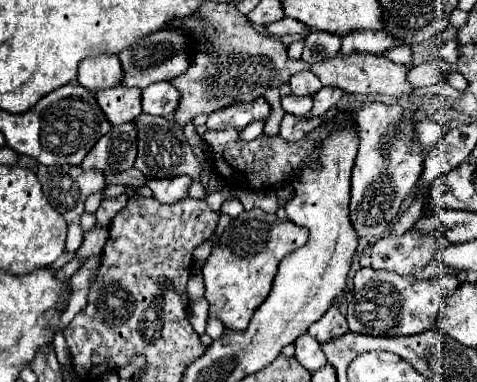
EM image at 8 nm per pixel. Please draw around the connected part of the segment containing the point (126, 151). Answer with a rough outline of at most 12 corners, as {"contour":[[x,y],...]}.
{"contour":[[133,124],[113,126],[83,170],[125,172],[137,156]]}

